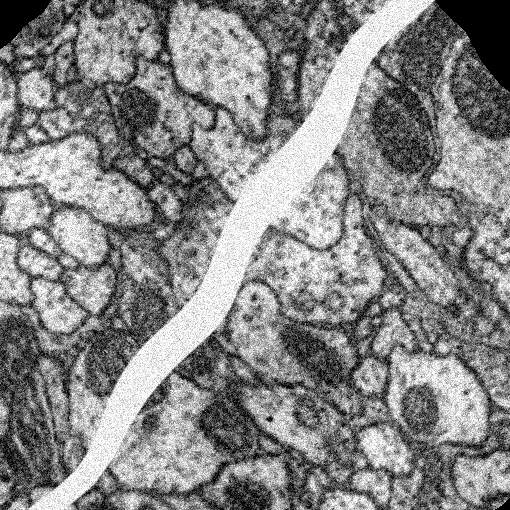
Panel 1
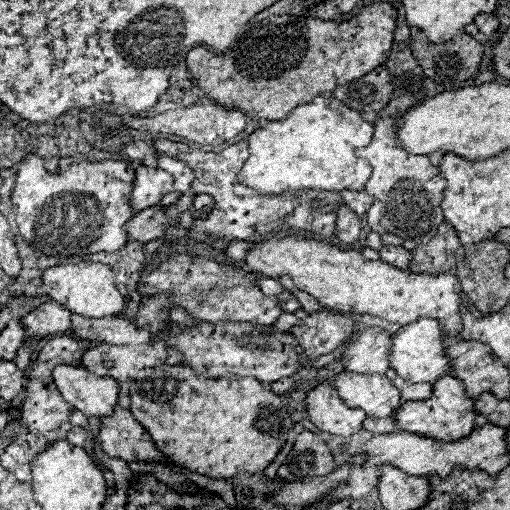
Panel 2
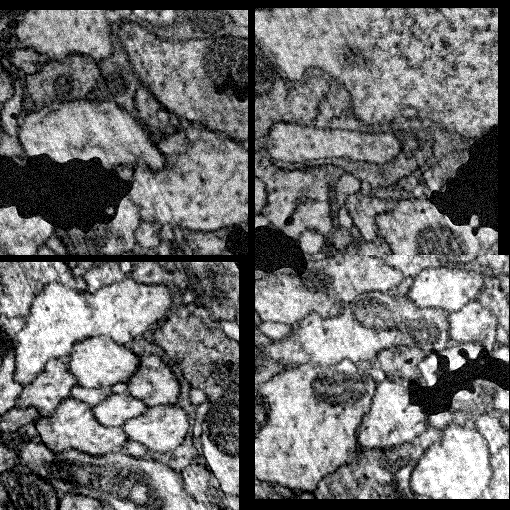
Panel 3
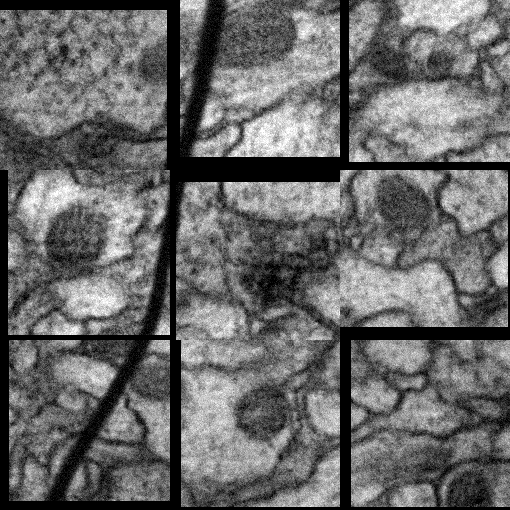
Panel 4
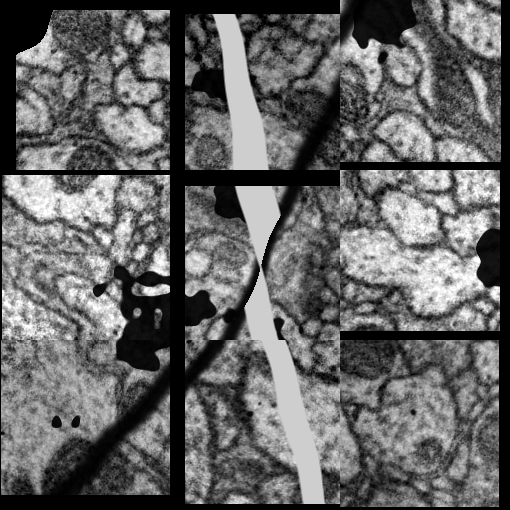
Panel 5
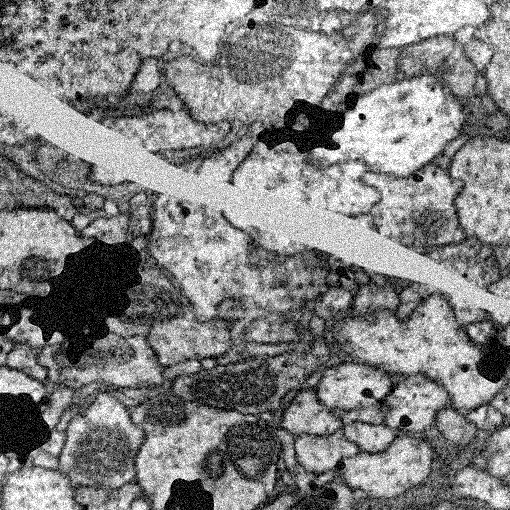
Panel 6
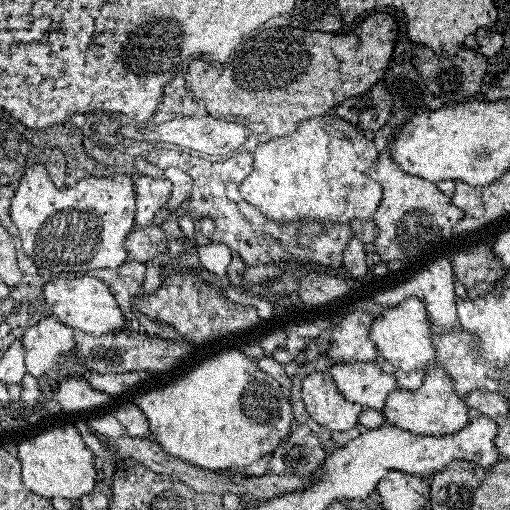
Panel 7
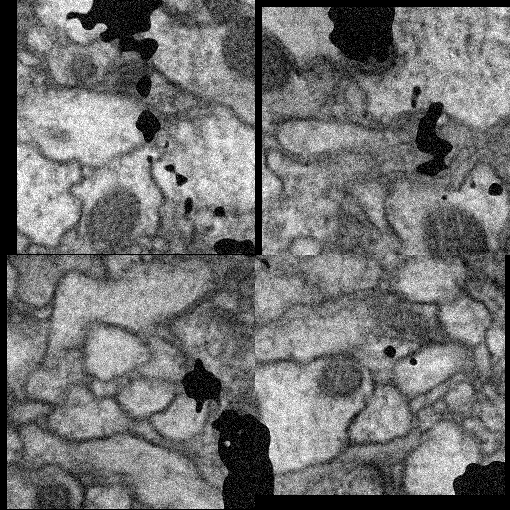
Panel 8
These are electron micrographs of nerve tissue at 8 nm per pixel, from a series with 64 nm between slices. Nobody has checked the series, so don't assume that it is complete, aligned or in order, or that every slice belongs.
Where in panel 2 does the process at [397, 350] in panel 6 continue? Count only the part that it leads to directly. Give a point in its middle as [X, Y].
[343, 279]

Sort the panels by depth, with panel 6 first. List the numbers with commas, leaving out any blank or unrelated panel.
6, 1, 5, 3, 4, 8, 7, 2

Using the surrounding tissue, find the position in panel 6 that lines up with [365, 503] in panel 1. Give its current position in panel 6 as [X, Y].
[19, 376]

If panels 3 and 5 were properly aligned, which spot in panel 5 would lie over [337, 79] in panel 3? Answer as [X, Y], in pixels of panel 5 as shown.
[80, 358]

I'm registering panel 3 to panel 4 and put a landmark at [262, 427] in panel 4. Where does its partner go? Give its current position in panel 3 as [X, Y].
[228, 441]

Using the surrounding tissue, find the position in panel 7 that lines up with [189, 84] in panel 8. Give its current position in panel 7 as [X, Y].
[341, 98]

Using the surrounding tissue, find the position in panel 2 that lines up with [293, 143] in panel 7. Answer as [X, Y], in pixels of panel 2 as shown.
[288, 130]

